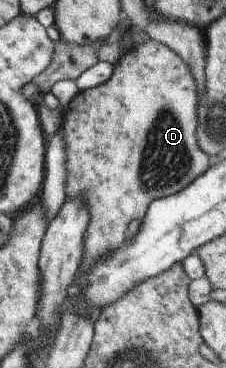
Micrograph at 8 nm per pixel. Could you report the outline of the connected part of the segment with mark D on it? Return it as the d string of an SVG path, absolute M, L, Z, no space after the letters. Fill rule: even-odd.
M147 38L143 44L135 44L130 50L125 51L123 55L113 65L113 71L109 80L95 86L93 89L79 91L71 102L65 107L62 120L63 126L61 126L61 138L63 138L63 146L65 146L65 196L67 198L73 198L73 196L85 196L85 202L87 202L87 210L89 210L89 222L87 222L87 230L83 234L83 256L80 262L79 272L87 270L89 266L93 266L99 258L107 256L109 252L113 252L117 246L123 246L123 240L125 236L125 229L130 220L141 219L145 216L145 210L149 206L149 202L153 202L155 198L163 198L163 196L171 196L179 190L183 190L193 178L197 178L199 174L203 174L207 168L209 168L209 158L207 154L203 154L199 148L197 148L197 138L195 136L195 126L197 126L196 120L196 92L197 86L195 86L195 80L191 76L191 68L181 60L181 56L177 56L173 50L169 50L165 44L156 42L151 38Z

